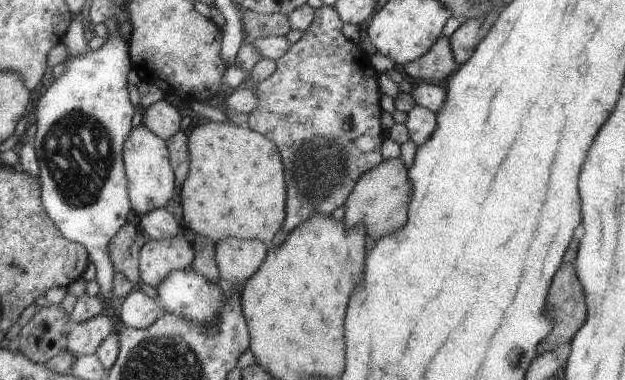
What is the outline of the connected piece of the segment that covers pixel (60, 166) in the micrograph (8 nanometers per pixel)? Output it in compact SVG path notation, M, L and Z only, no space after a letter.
M111 18L103 22L104 26L107 29L106 42L100 50L92 51L86 48L86 52L81 57L72 57L68 55L67 60L64 62L65 72L64 74L56 80L52 80L49 88L44 93L44 96L40 98L35 116L37 117L37 132L35 138L32 140L33 145L35 146L37 157L39 160L39 165L41 168L41 179L42 185L42 200L47 210L47 213L54 219L54 222L57 224L57 227L65 234L66 238L69 238L71 241L83 244L89 250L90 253L90 262L96 266L96 281L100 286L100 291L103 296L108 300L115 298L113 293L113 288L115 287L115 274L116 268L114 266L113 260L111 259L111 250L110 250L110 241L122 228L126 222L128 222L128 214L132 212L133 204L131 203L131 198L129 195L129 178L127 175L127 168L125 165L124 158L124 145L128 135L132 132L134 124L132 124L132 118L136 114L136 110L139 110L135 104L130 100L130 92L128 92L128 83L129 83L129 74L130 71L134 68L133 62L131 61L131 52L129 41L127 41L121 33L121 24L118 18Z

